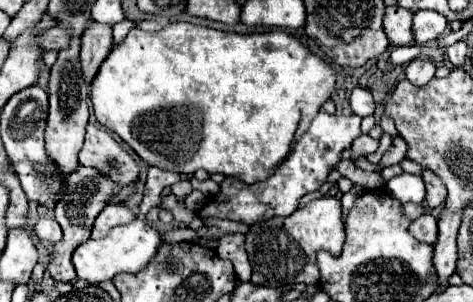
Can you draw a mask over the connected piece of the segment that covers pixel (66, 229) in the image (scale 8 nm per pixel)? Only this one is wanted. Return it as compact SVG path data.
M79 166L67 178L61 200L55 206L55 220L59 222L59 226L63 230L63 238L61 238L61 242L55 244L55 254L47 264L47 272L53 276L53 280L61 280L61 282L75 280L75 268L73 268L73 262L71 262L71 254L75 252L77 246L85 244L91 238L93 222L99 216L99 212L109 204L109 200L113 196L117 196L121 202L125 202L135 194L135 190L137 190L137 180L123 186L123 184L113 182L107 174L101 174L99 170L93 170L89 166Z

